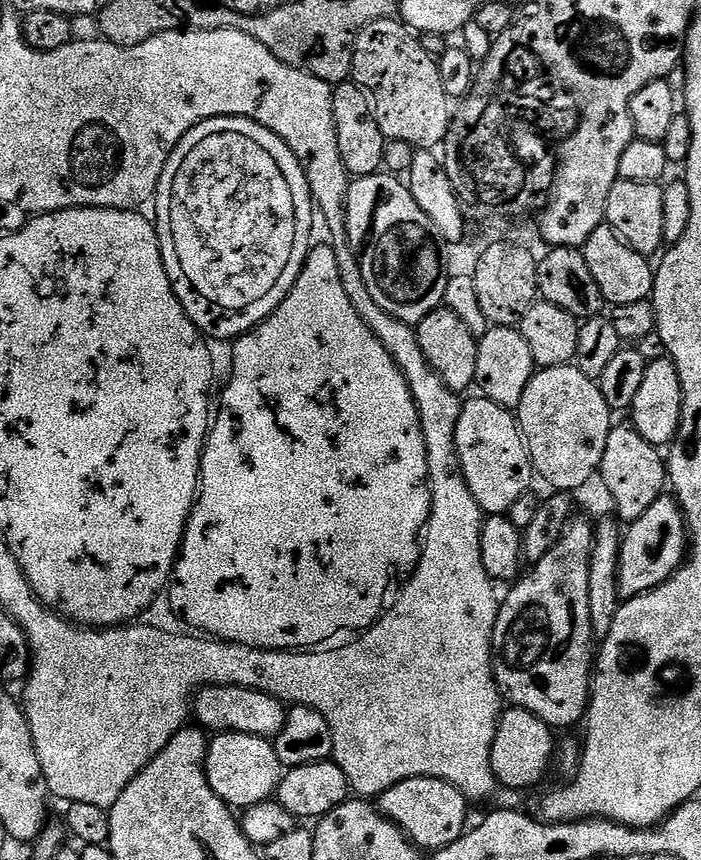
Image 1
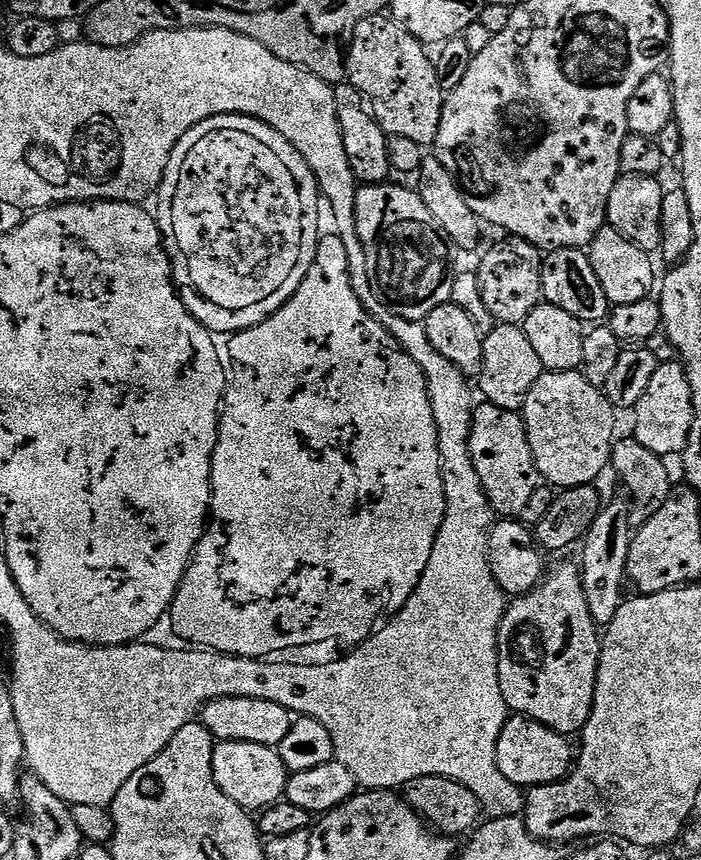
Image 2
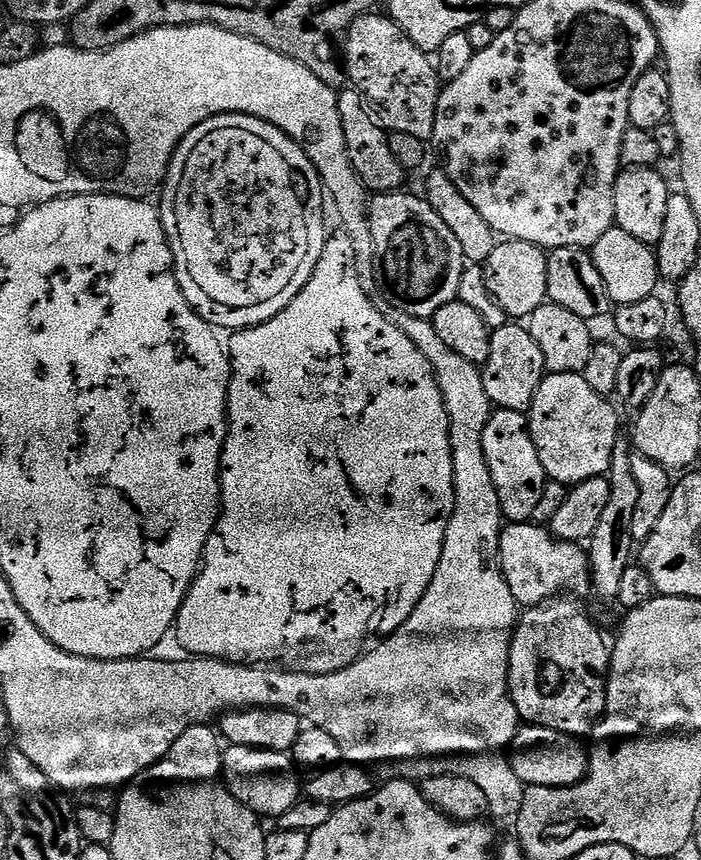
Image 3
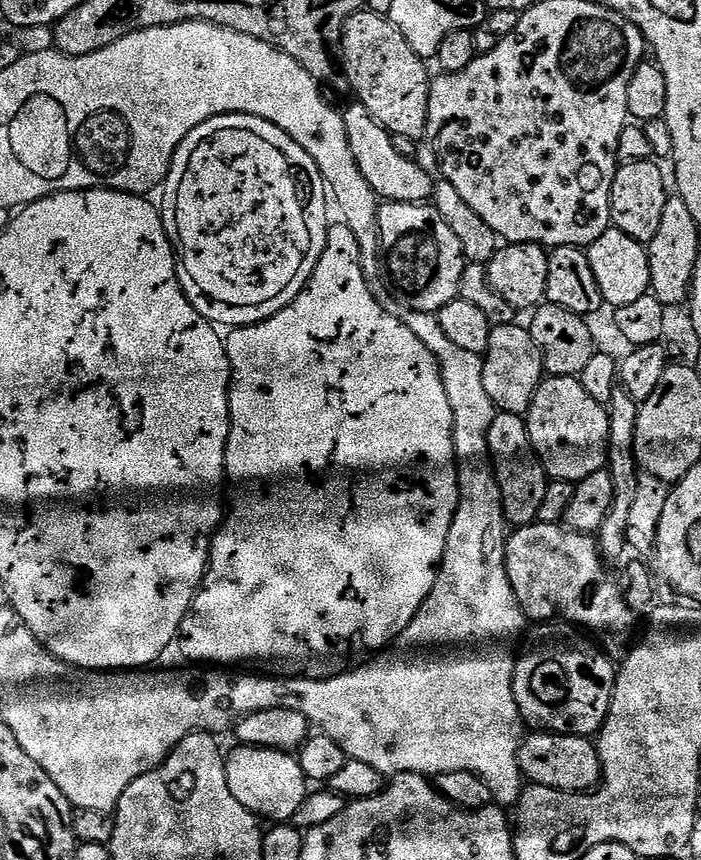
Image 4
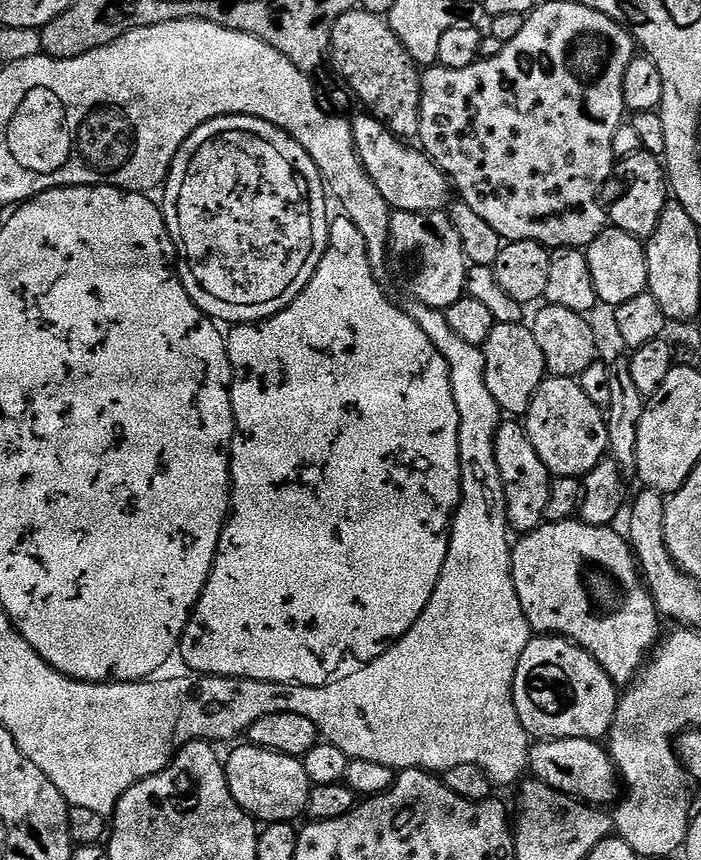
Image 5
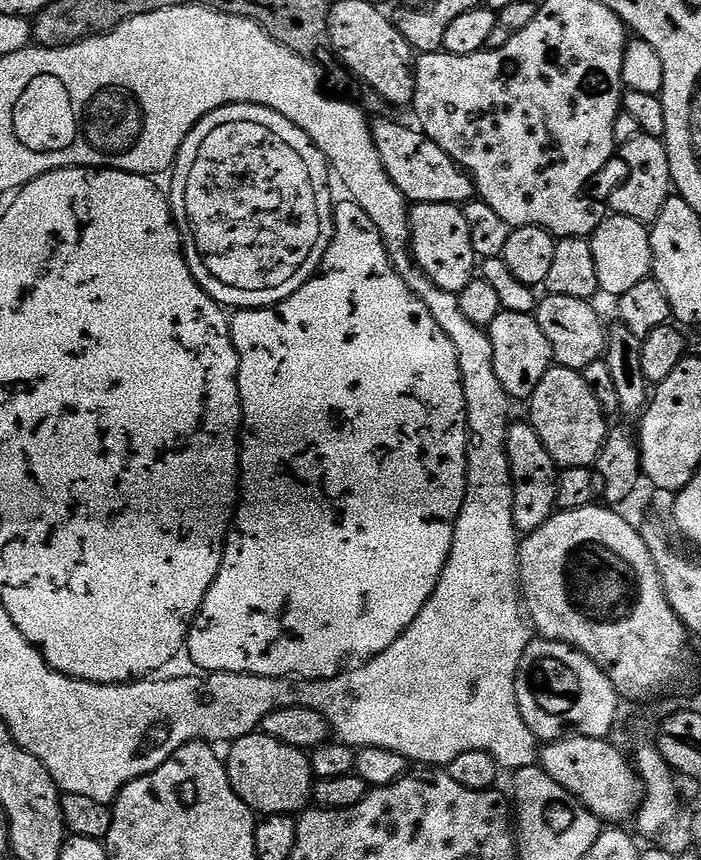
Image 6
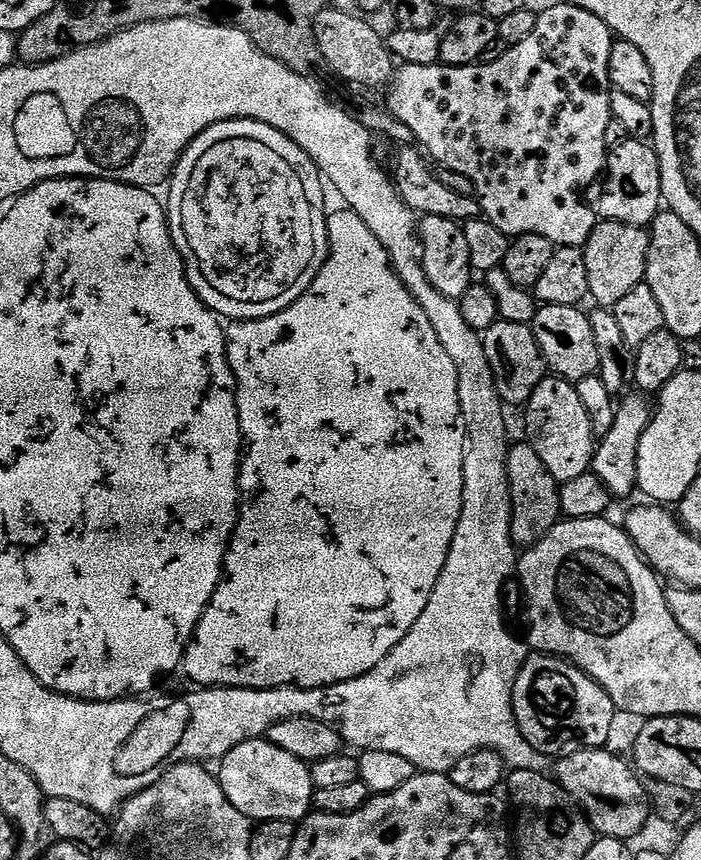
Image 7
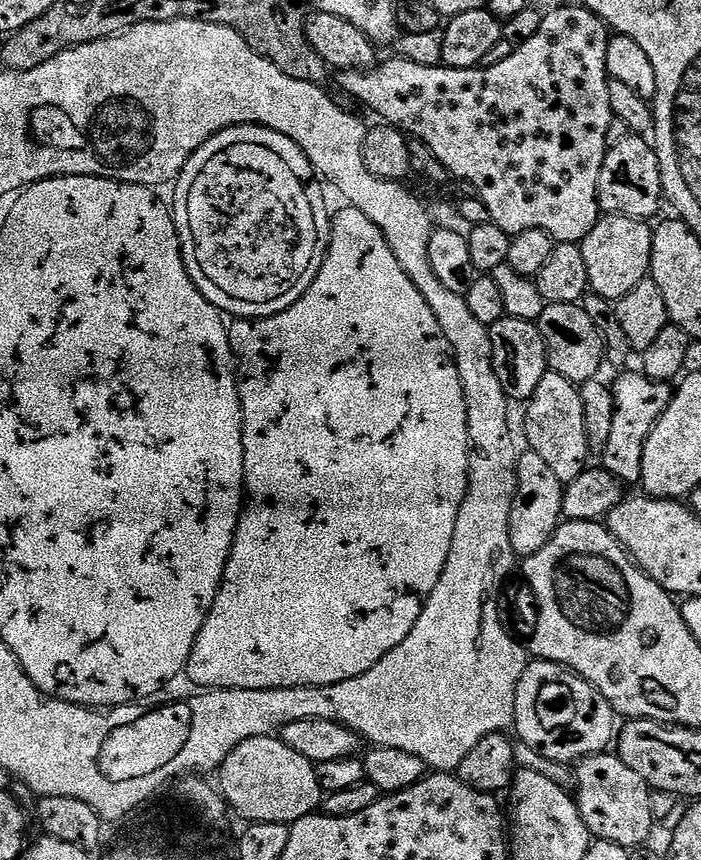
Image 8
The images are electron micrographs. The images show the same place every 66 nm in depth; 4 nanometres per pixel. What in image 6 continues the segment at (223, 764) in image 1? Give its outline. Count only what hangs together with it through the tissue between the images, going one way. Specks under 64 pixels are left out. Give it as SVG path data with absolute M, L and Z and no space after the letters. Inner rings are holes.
M262 734L240 736L231 745L231 748L232 753L226 756L228 777L238 798L253 813L259 814L261 812L259 815L264 818L269 816L295 817L309 807L312 800L314 777L309 757L303 751L279 744L276 740L271 740Z

